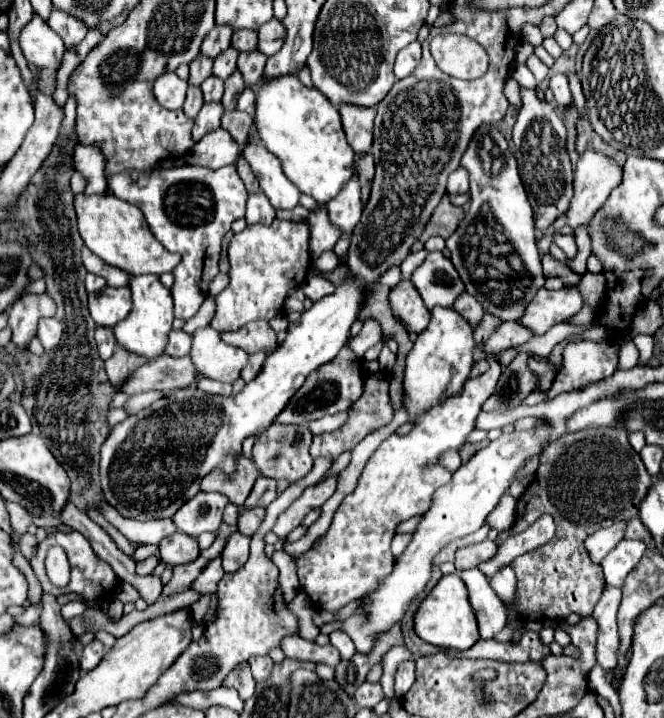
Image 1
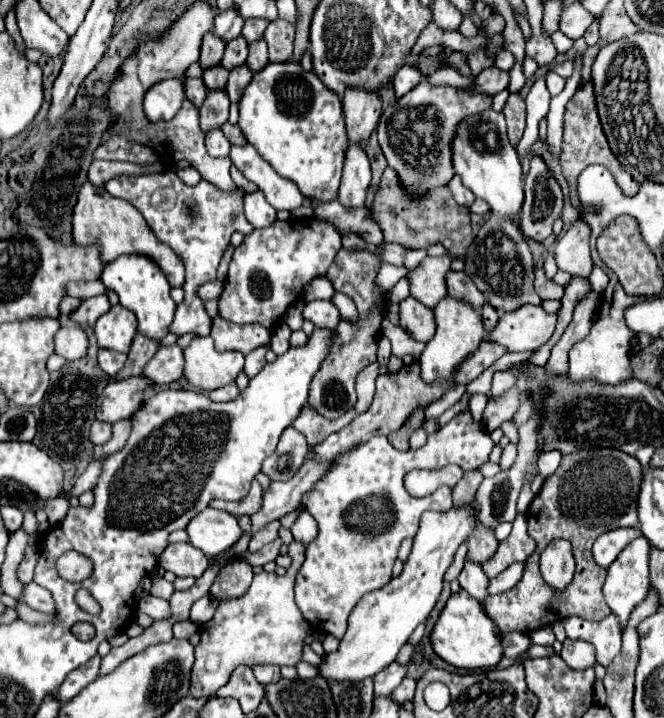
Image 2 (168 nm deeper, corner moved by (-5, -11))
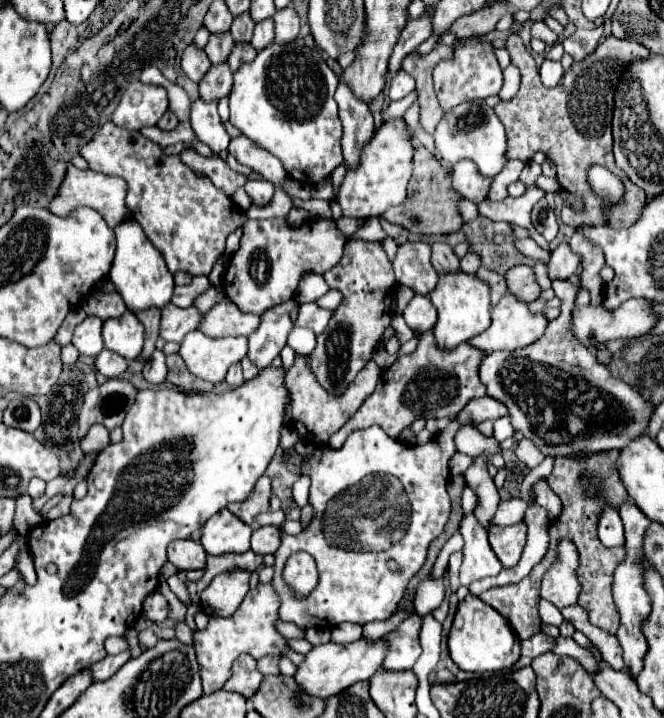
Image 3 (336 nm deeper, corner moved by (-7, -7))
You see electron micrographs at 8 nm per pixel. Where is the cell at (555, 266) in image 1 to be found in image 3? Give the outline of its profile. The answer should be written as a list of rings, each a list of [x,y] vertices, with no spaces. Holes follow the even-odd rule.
[[[513,266],[507,270],[505,278],[507,278],[509,292],[519,296],[521,300],[533,302],[539,298],[541,288],[537,284],[537,278],[535,278],[535,272],[531,266]]]

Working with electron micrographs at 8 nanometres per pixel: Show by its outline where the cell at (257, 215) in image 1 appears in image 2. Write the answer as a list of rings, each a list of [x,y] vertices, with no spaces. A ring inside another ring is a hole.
[[[255,190],[251,194],[245,194],[243,200],[245,200],[245,216],[253,224],[253,228],[267,228],[277,220],[277,212],[265,200],[263,192]]]

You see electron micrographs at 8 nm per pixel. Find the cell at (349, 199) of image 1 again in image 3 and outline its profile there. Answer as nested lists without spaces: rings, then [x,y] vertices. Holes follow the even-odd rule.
[[[343,82],[335,92],[335,100],[339,104],[339,118],[343,124],[341,146],[343,146],[345,168],[349,172],[355,172],[361,162],[361,152],[371,142],[371,136],[375,132],[373,116],[369,112],[369,106],[357,100]]]

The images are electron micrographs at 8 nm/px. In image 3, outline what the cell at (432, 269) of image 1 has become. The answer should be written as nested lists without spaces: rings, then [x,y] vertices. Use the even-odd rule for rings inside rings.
[[[405,242],[393,260],[395,278],[415,294],[429,296],[437,286],[439,274],[431,264],[431,246],[425,242]]]

